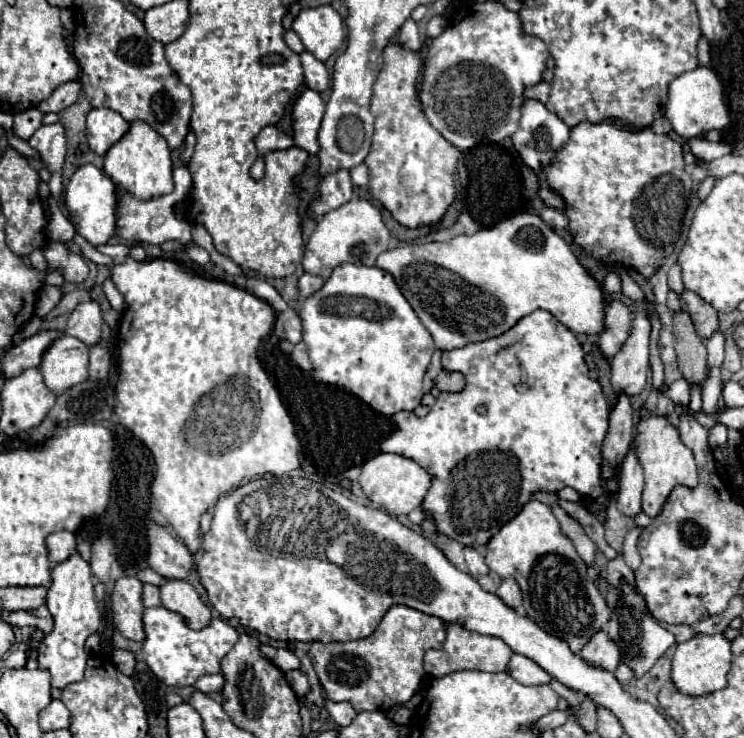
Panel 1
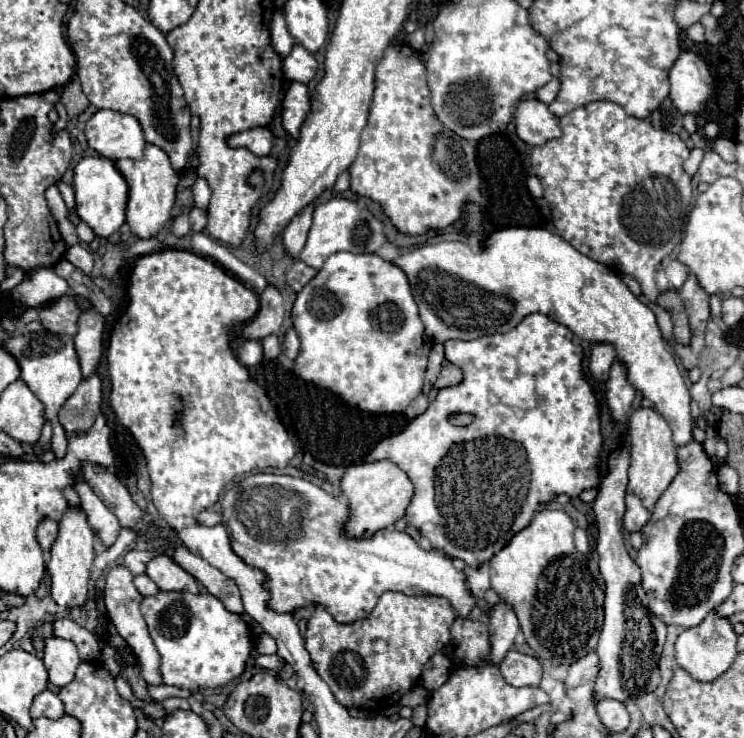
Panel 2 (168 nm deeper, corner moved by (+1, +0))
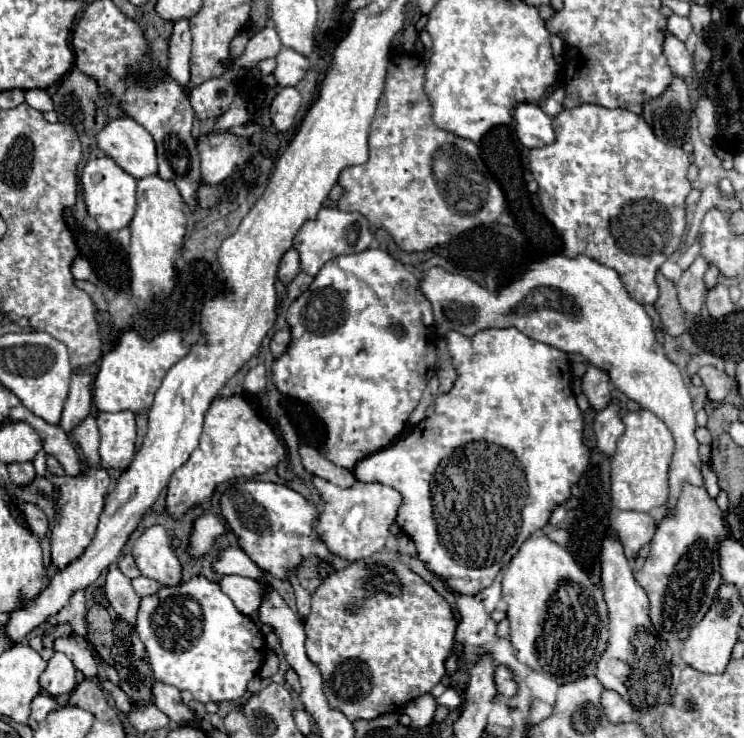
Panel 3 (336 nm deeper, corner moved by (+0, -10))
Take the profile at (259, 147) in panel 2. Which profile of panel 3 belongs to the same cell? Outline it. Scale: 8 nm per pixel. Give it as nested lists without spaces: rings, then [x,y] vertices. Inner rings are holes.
[[[230,132],[200,134],[194,136],[194,140],[202,160],[202,182],[212,186],[230,178],[238,164],[246,162],[250,154],[258,152],[254,144]]]

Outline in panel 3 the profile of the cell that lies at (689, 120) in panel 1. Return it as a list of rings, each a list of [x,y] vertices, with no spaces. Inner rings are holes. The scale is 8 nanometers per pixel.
[[[668,28],[664,30],[664,56],[676,76],[690,76],[692,72],[692,54],[686,50],[684,42],[678,40]]]

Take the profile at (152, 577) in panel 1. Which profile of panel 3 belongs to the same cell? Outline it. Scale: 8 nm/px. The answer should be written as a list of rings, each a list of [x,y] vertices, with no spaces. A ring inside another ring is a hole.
[[[126,554],[126,556],[120,558],[118,568],[120,568],[128,578],[136,578],[136,576],[140,576],[140,570],[136,568],[136,562],[134,562],[134,558],[132,558],[130,554]]]

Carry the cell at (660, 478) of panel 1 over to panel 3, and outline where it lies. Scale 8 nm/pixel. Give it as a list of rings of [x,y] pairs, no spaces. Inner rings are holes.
[[[648,410],[626,412],[622,422],[626,430],[612,456],[612,504],[620,510],[650,512],[652,508],[664,506],[668,500],[668,466],[674,452],[674,440],[666,424]]]

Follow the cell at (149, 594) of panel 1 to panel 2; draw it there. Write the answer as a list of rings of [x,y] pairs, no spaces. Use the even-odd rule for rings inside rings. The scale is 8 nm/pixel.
[[[145,574],[135,576],[135,586],[141,592],[141,596],[155,596],[155,592],[159,592],[159,588],[155,586],[155,582],[149,576],[145,576]]]

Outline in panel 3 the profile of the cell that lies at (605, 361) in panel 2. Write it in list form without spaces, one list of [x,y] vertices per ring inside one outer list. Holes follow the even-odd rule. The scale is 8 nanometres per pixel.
[[[588,366],[586,374],[582,378],[582,392],[596,412],[604,410],[604,406],[608,406],[608,402],[610,402],[610,380],[608,380],[608,376],[602,370]]]

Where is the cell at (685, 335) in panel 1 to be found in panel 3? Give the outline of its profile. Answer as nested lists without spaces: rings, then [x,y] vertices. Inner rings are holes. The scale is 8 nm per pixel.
[[[662,274],[656,276],[658,288],[660,288],[660,296],[654,304],[654,310],[660,314],[662,326],[670,336],[680,336],[684,332],[684,310],[678,304],[676,298],[676,286],[664,278]]]

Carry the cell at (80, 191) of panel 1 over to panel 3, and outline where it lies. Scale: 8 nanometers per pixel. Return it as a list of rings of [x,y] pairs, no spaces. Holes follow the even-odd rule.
[[[102,156],[90,160],[82,170],[82,188],[90,218],[94,218],[104,232],[118,232],[130,224],[136,210],[136,178],[126,174],[112,158]]]

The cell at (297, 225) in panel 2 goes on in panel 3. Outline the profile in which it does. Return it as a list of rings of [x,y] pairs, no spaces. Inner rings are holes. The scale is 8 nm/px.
[[[290,248],[282,262],[280,262],[280,268],[278,268],[278,280],[282,284],[288,284],[292,282],[292,278],[296,278],[296,274],[300,272],[300,258],[298,258],[298,252],[294,248]]]

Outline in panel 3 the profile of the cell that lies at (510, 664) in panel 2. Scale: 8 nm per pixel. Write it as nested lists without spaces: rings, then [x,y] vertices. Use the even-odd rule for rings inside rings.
[[[496,666],[496,690],[506,698],[516,694],[516,682],[512,678],[512,672],[506,666]]]

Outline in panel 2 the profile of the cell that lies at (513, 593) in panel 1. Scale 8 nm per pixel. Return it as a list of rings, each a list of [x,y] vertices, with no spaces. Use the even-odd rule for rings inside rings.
[[[499,602],[493,606],[491,612],[491,622],[489,622],[489,632],[491,632],[491,664],[499,664],[503,656],[511,650],[515,636],[519,632],[519,620],[515,616],[515,610],[507,602]]]

